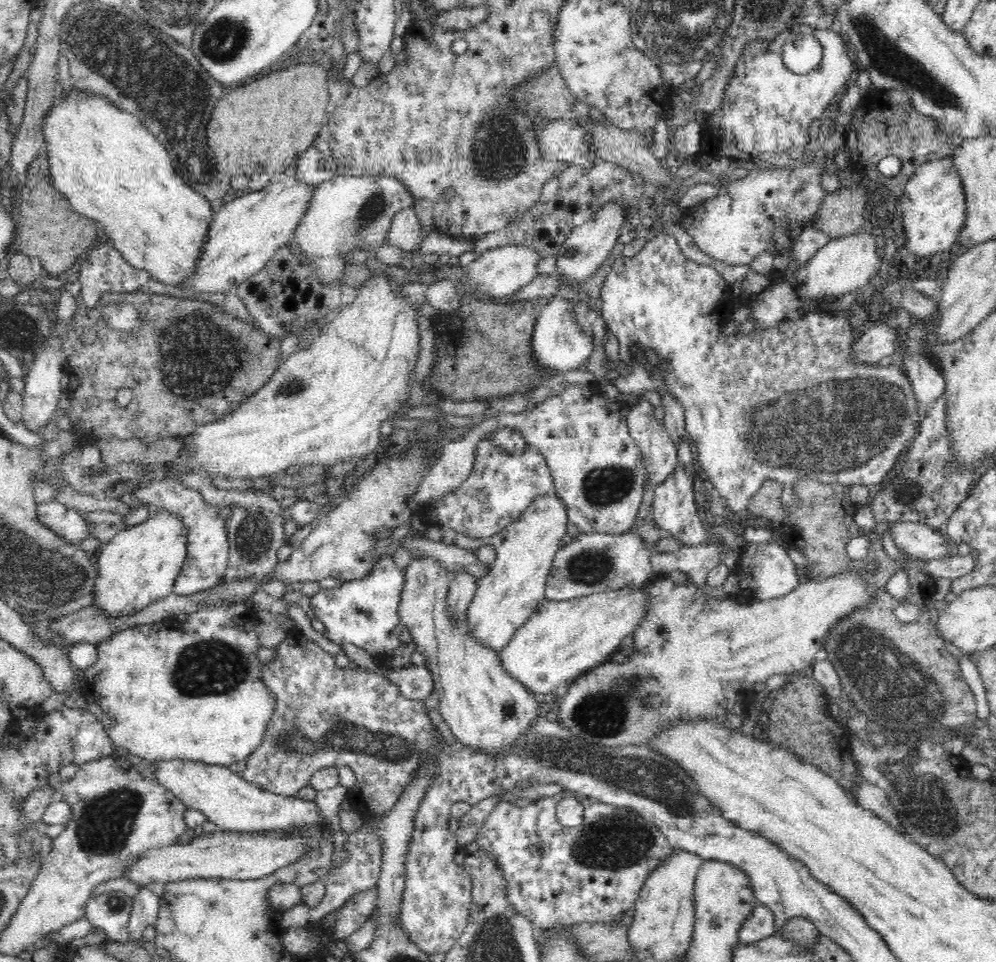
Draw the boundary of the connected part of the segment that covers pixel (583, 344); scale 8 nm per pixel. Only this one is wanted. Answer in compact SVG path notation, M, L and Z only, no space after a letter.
M556 296L553 300L549 299L538 313L538 320L534 326L534 355L538 359L538 365L556 369L558 374L581 369L592 356L596 343L594 335L588 333L584 325L578 323L574 300Z

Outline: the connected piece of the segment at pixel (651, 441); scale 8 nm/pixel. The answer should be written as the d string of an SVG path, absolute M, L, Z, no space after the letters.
M642 398L630 406L628 428L639 446L651 488L664 482L679 465L678 447L664 423L654 417L654 406Z

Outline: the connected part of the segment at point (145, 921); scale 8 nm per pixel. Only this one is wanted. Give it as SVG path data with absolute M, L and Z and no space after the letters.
M141 887L132 899L131 915L129 916L129 931L131 942L143 942L144 932L148 926L154 926L160 912L160 897L147 887Z

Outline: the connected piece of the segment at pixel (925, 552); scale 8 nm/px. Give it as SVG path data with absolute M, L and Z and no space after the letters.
M894 521L888 531L903 555L930 561L955 554L955 547L949 537L928 525Z

